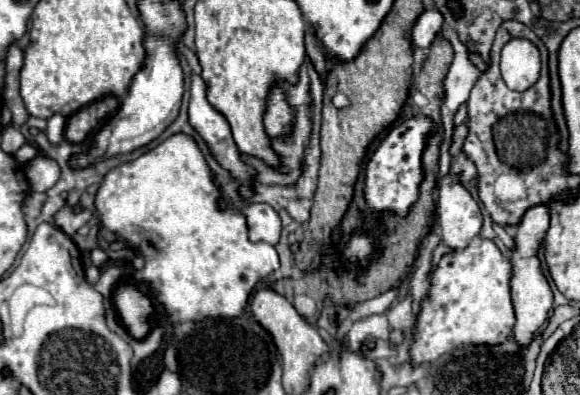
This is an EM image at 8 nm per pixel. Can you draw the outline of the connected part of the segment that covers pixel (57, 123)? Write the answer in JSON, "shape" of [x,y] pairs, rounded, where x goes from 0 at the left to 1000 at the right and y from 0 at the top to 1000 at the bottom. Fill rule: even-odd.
{"shape":[[[91,289],[84,304],[81,304],[81,349],[91,370],[98,370],[102,359],[109,359],[109,334],[112,334],[112,299],[105,289]]]}

